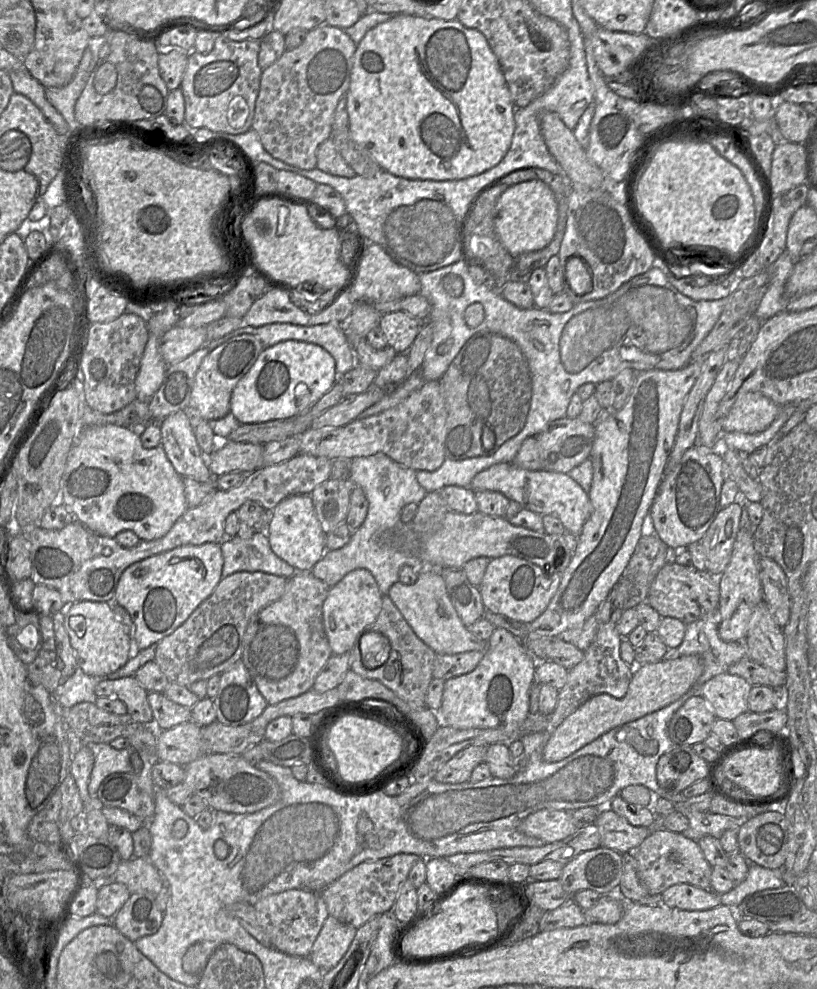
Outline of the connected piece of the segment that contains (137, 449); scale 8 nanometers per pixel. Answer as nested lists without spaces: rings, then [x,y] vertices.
[[[113,424],[84,426],[70,449],[61,478],[60,498],[75,519],[90,531],[107,537],[124,530],[133,531],[141,540],[163,537],[188,509],[183,477],[174,469],[164,448],[145,448],[137,431]]]

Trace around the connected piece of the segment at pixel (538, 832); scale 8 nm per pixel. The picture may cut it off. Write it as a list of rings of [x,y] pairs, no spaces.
[[[542,809],[528,815],[519,825],[522,833],[539,838],[546,843],[561,841],[578,829],[572,820],[572,812]]]

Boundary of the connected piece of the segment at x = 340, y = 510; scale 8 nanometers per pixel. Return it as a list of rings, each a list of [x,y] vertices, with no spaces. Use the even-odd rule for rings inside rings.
[[[329,479],[318,485],[310,494],[325,534],[346,521],[352,485],[349,479]]]

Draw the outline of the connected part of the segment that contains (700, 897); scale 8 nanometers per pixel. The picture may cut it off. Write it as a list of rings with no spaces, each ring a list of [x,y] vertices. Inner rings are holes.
[[[680,883],[663,891],[658,901],[681,910],[701,911],[721,905],[721,896],[712,889],[705,890],[688,883]]]

